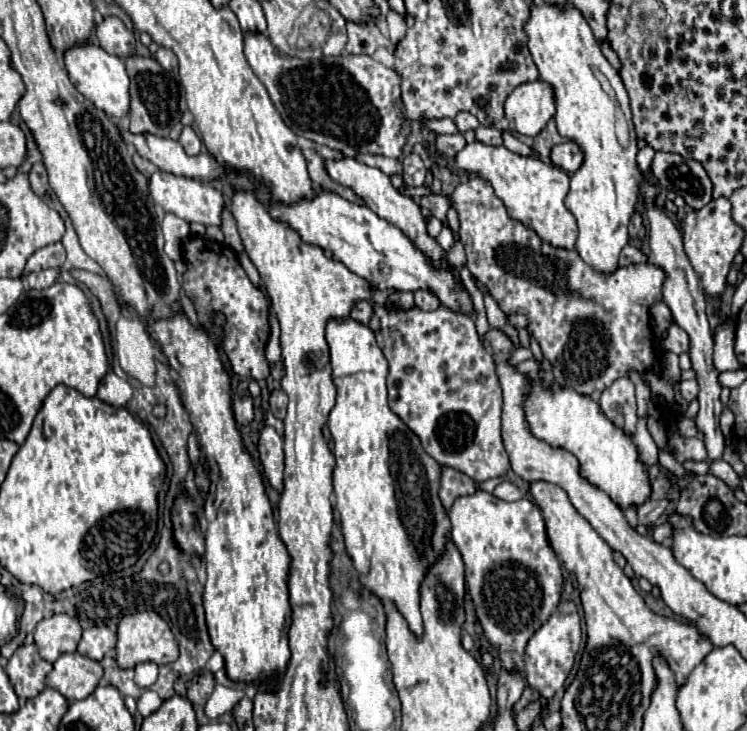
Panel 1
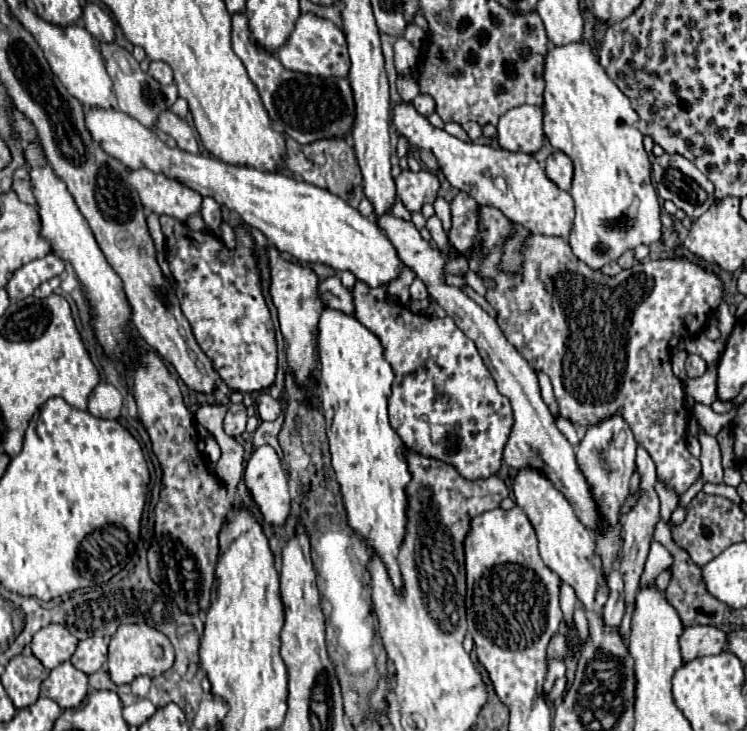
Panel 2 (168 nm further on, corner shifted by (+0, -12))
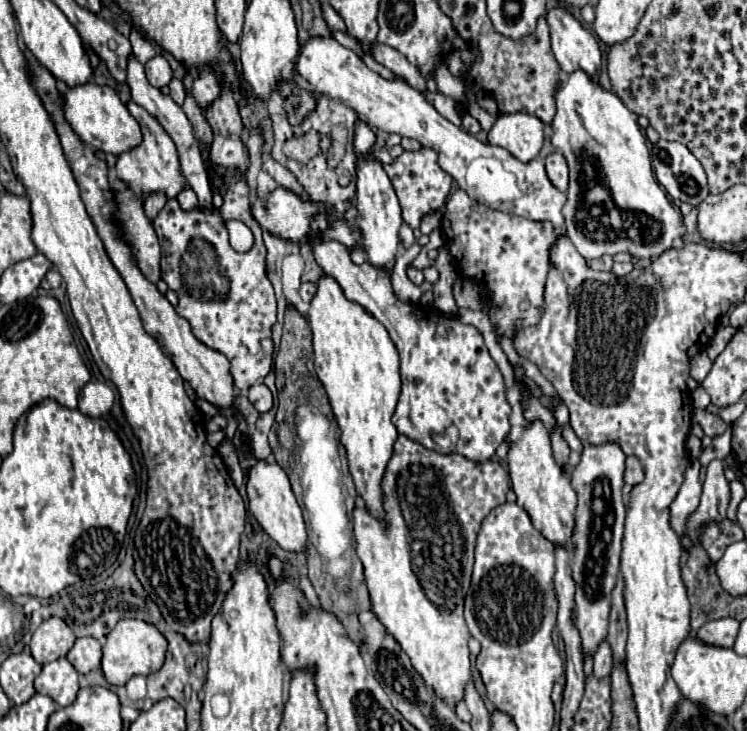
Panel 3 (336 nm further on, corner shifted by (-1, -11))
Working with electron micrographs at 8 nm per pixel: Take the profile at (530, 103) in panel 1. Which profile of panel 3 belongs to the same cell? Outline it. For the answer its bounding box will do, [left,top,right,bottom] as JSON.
[487,113,543,163]

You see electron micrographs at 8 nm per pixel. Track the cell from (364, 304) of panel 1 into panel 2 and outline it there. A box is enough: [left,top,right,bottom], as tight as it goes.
[318,276,354,316]

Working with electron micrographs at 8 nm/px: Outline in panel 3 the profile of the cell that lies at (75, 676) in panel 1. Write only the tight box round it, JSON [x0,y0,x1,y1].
[35,659,79,707]

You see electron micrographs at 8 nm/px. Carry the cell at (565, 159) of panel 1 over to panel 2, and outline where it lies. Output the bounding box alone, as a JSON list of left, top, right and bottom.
[546,152,574,190]

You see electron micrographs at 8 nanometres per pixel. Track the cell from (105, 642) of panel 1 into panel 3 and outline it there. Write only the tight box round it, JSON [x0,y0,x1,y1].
[67,637,101,673]

